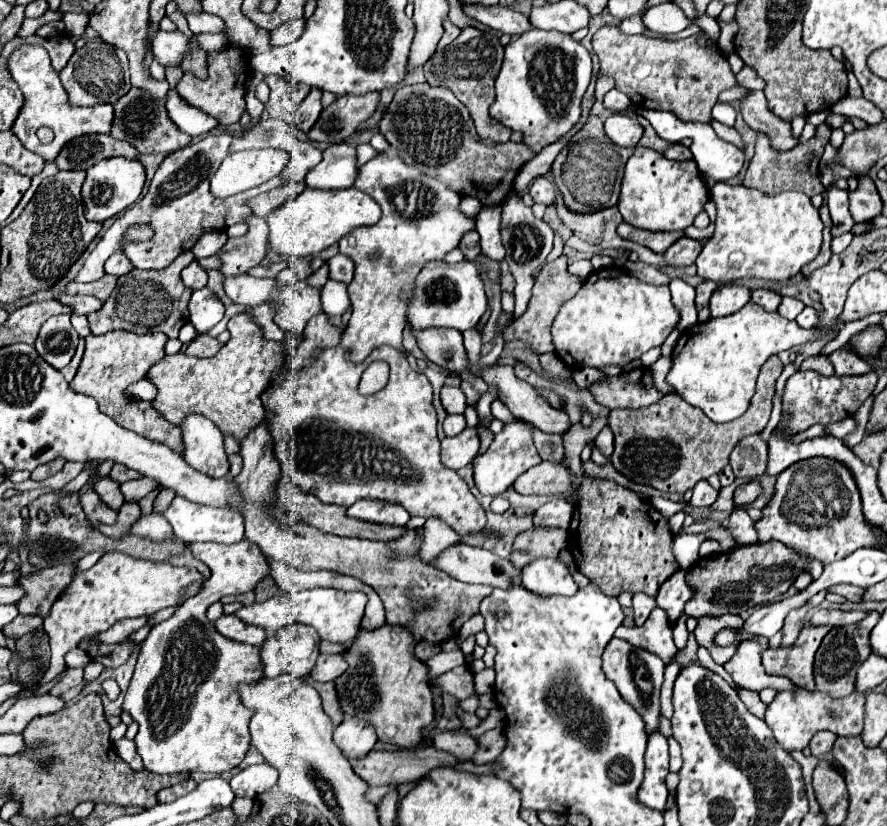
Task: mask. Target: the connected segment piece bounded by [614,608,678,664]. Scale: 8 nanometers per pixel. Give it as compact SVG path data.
M660 608L652 610L644 626L634 626L634 628L620 626L614 636L630 642L636 648L644 648L656 654L658 658L664 660L664 664L670 664L678 654L678 648L672 640L672 626L666 618L666 612L662 612Z

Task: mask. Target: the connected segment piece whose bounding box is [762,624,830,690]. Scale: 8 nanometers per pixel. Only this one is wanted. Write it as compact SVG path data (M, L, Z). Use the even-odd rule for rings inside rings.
M806 624L792 646L766 648L762 652L762 662L766 672L776 676L786 676L796 686L814 690L814 676L812 676L814 654L828 632L830 632L830 626Z

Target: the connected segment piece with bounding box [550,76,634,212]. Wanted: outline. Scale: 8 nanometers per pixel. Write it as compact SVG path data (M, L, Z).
M600 76L596 81L594 108L592 116L586 122L586 126L572 136L570 144L556 156L550 172L554 178L554 184L564 196L566 206L570 212L598 212L598 208L610 208L618 202L624 164L632 156L632 148L620 148L608 140L604 134L604 120L612 112L604 108L602 99L604 95L615 87L615 81L608 76Z

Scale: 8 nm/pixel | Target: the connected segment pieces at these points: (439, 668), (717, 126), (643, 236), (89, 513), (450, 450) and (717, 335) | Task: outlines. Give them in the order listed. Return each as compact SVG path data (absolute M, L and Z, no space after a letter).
M452 650L452 652L440 652L436 656L432 656L430 660L424 660L426 668L428 668L428 682L432 684L434 678L438 678L440 674L464 664L464 656L460 650Z
M712 120L710 122L712 124L712 128L714 128L714 132L722 138L722 140L726 140L726 142L730 142L730 144L734 144L734 146L738 146L740 150L744 150L744 142L742 142L742 138L740 138L740 134L734 130L734 128L728 128L728 126L724 126L724 124L720 124L720 122L716 122L716 120Z
M622 222L618 226L618 234L626 240L638 242L638 244L654 250L656 254L664 254L666 248L670 248L670 244L674 244L676 240L680 240L684 236L684 232L648 232L648 230L634 228L626 222Z
M88 484L80 490L80 504L84 508L84 514L88 518L90 528L98 528L100 524L114 524L118 512L108 508L100 496L94 492L94 488L90 488Z
M464 428L454 438L444 438L440 442L440 458L446 468L460 470L474 460L480 448L480 440L476 440L476 428Z
M748 302L736 314L710 318L684 330L672 352L672 370L668 382L692 406L700 408L712 422L730 422L742 416L754 396L760 366L774 354L802 346L808 340L824 336L824 330L806 330L778 312L766 312Z

